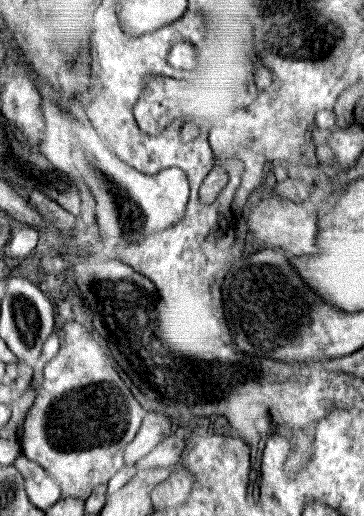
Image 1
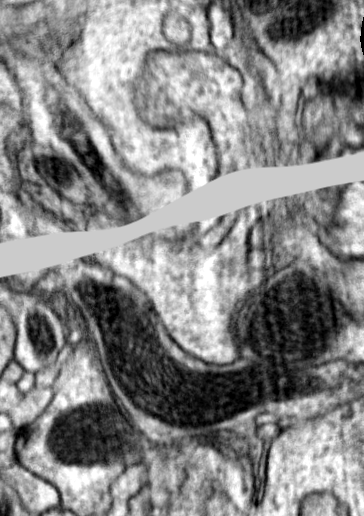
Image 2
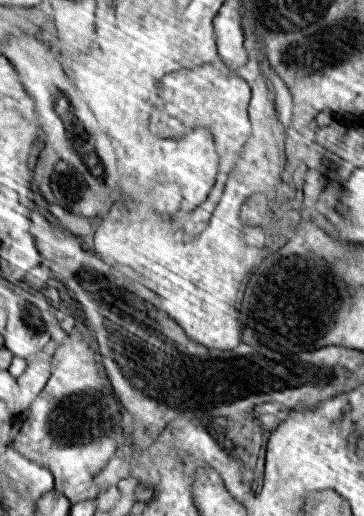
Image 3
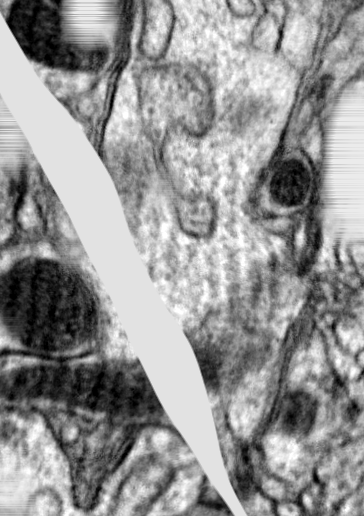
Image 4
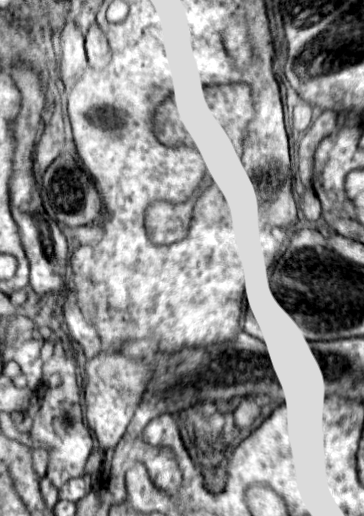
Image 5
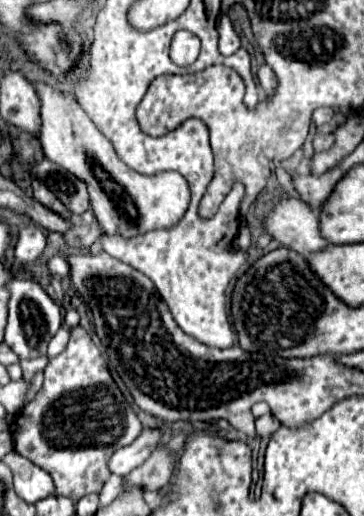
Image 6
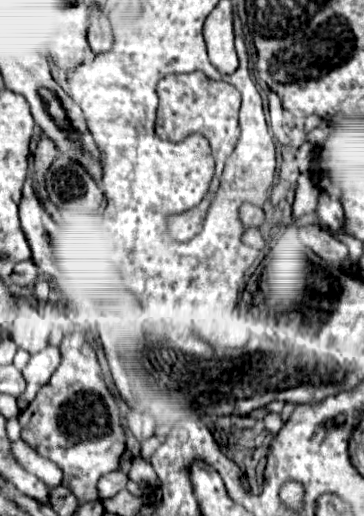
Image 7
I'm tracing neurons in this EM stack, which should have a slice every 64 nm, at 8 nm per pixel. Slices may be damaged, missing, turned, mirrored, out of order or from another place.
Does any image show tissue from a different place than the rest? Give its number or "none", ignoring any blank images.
none

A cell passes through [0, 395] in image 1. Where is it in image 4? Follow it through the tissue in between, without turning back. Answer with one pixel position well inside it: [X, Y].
[345, 369]

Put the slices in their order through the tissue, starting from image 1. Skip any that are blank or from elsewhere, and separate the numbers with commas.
1, 6, 2, 3, 7, 4, 5

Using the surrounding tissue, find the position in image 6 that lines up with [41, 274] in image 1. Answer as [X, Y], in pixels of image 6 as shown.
[49, 276]

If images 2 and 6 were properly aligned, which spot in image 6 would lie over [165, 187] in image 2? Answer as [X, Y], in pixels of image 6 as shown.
[162, 188]

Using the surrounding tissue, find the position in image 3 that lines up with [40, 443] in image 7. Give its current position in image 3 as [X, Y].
[34, 447]

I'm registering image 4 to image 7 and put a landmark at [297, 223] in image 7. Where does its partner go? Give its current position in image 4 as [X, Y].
[41, 235]

